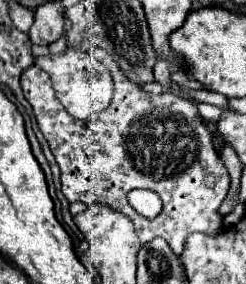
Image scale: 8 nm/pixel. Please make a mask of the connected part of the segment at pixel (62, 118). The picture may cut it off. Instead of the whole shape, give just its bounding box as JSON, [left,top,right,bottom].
[21,59,229,255]

